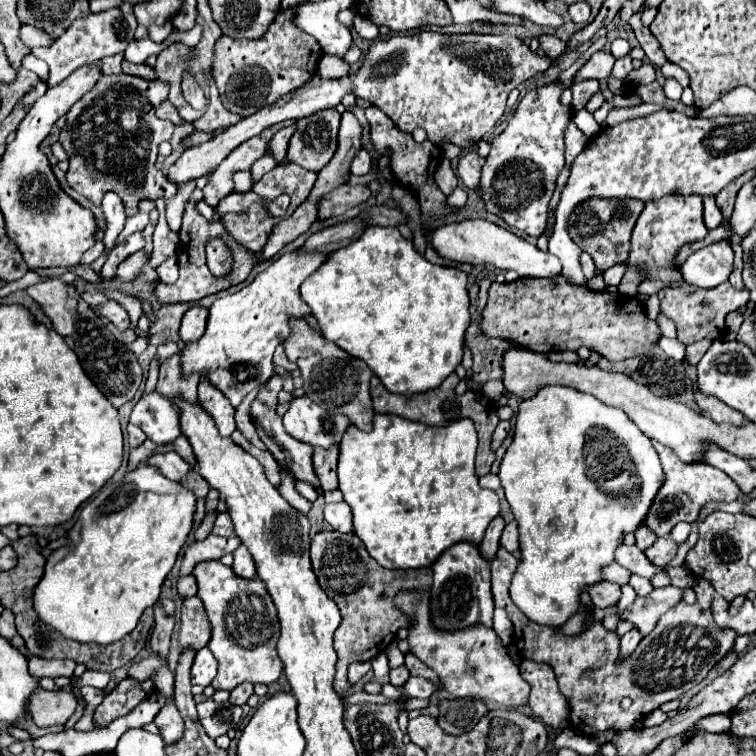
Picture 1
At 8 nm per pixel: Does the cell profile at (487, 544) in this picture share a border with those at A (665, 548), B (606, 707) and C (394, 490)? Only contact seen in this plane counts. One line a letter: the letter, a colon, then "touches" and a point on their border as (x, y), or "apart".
A: apart
B: touches (496, 553)
C: touches (487, 528)

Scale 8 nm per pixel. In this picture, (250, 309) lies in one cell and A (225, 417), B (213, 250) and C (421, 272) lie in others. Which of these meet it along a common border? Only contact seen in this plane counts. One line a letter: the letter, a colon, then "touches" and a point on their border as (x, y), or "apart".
A: touches (218, 390)
B: apart
C: touches (303, 282)

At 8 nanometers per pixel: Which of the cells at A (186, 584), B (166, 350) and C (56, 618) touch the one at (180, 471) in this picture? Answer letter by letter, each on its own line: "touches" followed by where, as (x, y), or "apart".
A: apart
B: apart
C: touches (163, 474)

